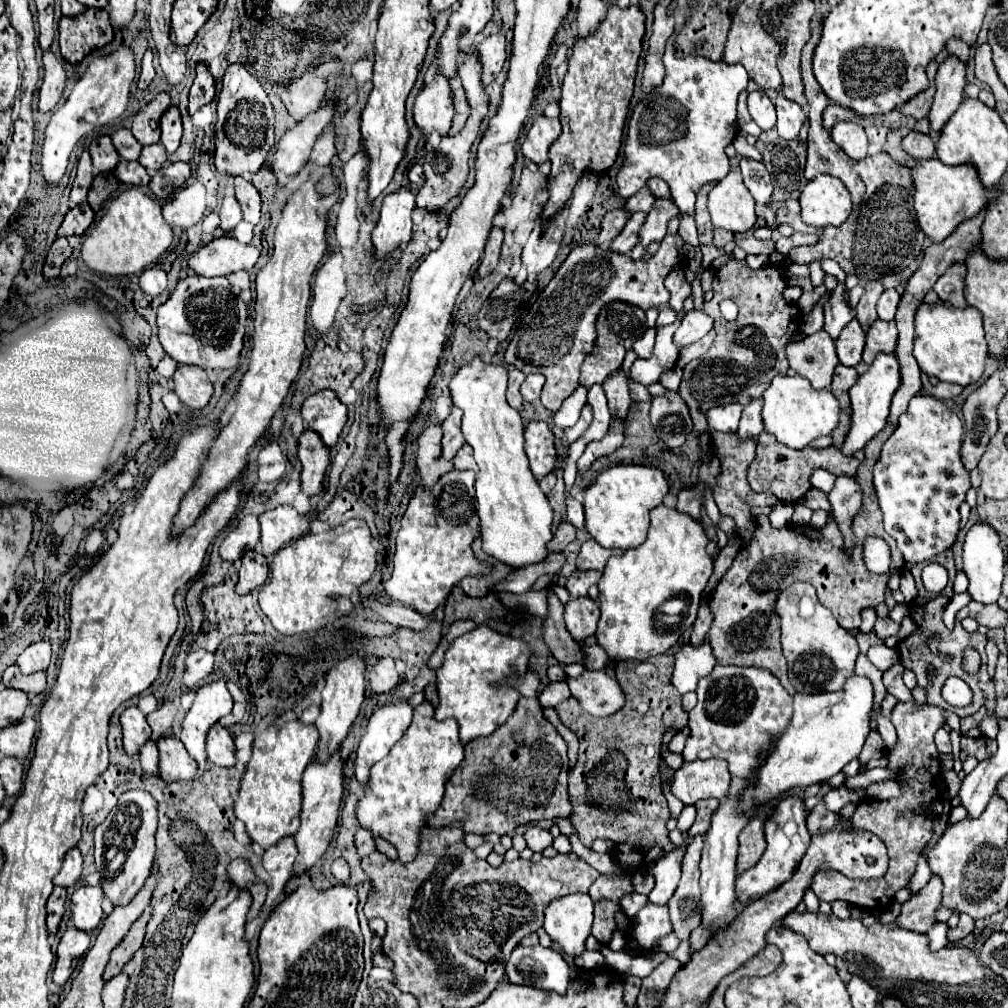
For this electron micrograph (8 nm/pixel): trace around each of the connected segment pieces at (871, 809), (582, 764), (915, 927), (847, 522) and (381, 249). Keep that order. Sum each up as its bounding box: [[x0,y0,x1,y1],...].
[[812,703,944,907],[556,655,688,905],[896,877,942,933],[828,477,862,553],[372,189,414,261]]

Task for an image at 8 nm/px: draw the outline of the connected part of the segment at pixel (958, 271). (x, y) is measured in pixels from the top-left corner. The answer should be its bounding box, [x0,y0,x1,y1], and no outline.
[934,263,966,307]

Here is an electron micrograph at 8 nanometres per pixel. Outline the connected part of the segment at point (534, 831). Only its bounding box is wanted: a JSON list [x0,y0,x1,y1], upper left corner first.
[524,825,554,851]

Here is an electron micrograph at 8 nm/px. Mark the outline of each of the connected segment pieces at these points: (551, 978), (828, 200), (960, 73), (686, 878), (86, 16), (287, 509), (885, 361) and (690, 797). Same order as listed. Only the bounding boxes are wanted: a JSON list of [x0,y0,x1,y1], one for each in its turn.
[[506,945,570,993],[800,175,850,227],[928,55,966,131],[668,835,702,941],[60,9,112,63],[260,505,308,555],[842,355,898,457],[672,759,730,803]]

